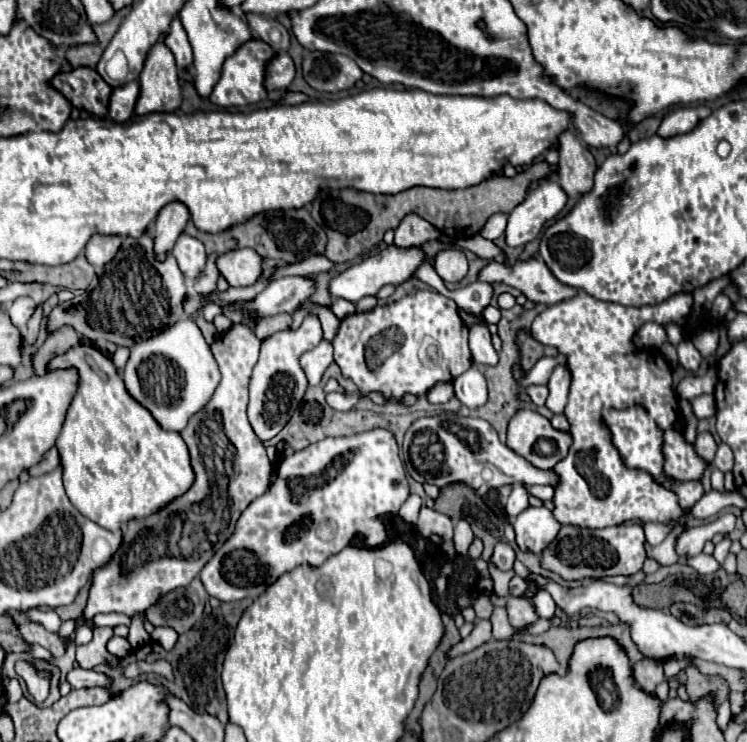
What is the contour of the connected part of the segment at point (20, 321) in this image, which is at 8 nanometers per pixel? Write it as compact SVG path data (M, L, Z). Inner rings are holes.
M25 296L25 298L17 298L17 300L11 304L11 308L7 310L7 314L9 314L11 322L13 322L17 328L25 328L29 316L31 316L33 310L35 310L35 306L37 306L35 300L29 298L29 296Z

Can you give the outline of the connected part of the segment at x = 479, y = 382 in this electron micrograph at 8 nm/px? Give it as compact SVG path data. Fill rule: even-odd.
M473 363L459 377L455 378L455 396L467 408L479 408L488 399L487 382L481 368Z

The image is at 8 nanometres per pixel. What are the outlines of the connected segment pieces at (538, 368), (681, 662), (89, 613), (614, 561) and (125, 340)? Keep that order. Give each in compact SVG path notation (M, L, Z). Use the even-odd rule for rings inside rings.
M558 354L557 358L541 358L541 360L535 364L535 368L525 376L525 380L519 382L521 388L525 388L525 386L529 386L529 384L547 384L553 368L555 368L557 364L565 364L566 361L566 356L562 354Z
M671 658L671 660L665 660L663 662L663 668L665 668L665 676L669 678L669 676L675 676L675 674L679 674L685 666L689 664L689 660L685 660L685 658Z
M243 324L231 326L231 330L213 342L211 352L221 368L221 382L207 408L197 412L181 432L191 454L191 466L195 472L193 486L183 496L171 500L163 510L147 518L129 520L123 526L123 550L119 548L103 568L93 572L83 620L111 612L129 616L129 644L133 648L149 642L149 634L143 628L147 608L155 606L167 592L187 586L215 550L233 534L237 518L251 500L269 488L273 466L265 454L263 442L255 436L247 420L247 384L259 356L259 344L261 340ZM217 410L221 412L221 434L225 440L219 438L215 442L211 440L213 430L209 428L209 418ZM221 488L225 488L227 494L221 496Z
M621 524L601 530L561 526L555 542L543 550L541 564L547 570L561 574L565 580L583 580L583 578L601 578L613 574L635 574L641 570L645 560L645 536L639 524Z
M147 228L139 238L125 236L113 258L111 274L101 276L95 288L87 288L73 300L57 304L47 316L47 332L53 334L63 326L71 326L87 342L99 342L103 338L117 346L131 348L131 344L147 340L159 330L173 326L183 316L183 272L175 264L171 252L167 252L165 260L155 260L153 244L151 228Z

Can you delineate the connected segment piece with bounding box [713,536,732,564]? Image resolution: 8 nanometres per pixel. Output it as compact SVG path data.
M725 536L725 538L715 546L713 558L715 558L719 564L723 564L723 562L725 562L725 558L727 558L727 554L729 554L729 548L731 548L731 544L731 538L729 538L729 536Z

